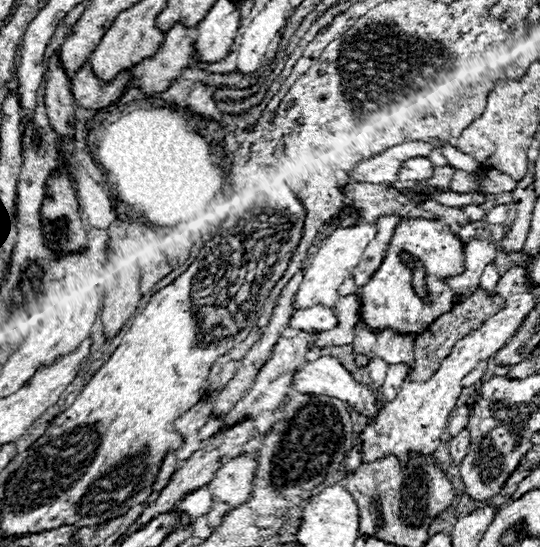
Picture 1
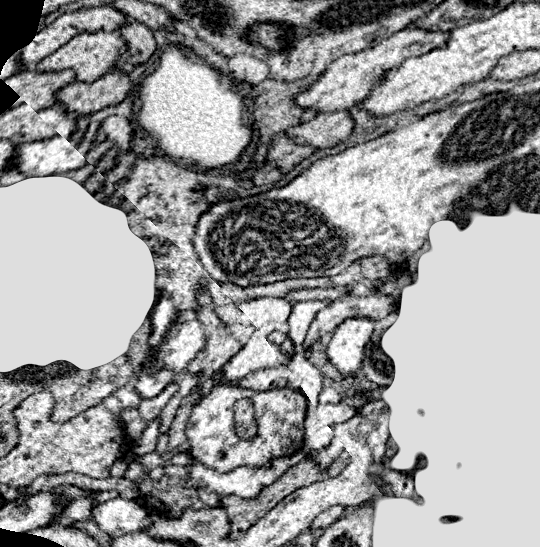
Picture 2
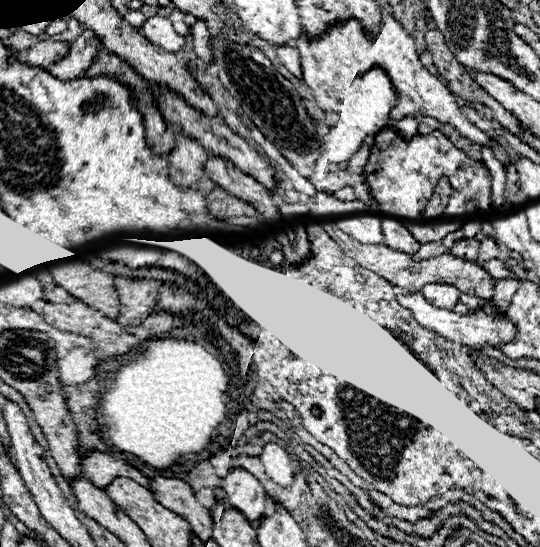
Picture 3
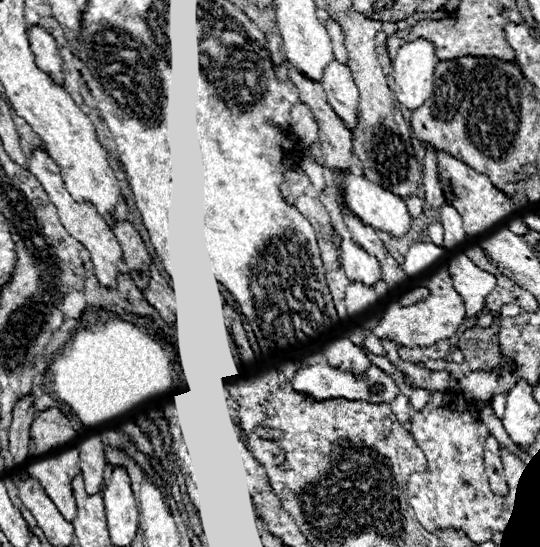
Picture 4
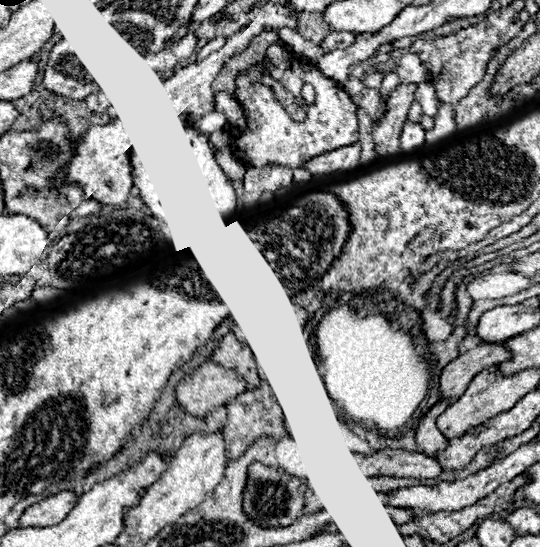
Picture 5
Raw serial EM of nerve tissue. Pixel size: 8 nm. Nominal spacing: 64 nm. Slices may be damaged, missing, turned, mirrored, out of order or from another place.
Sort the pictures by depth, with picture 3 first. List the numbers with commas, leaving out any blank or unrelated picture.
3, 5, 1, 2, 4

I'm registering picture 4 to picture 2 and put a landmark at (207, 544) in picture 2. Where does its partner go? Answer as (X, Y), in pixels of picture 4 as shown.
(536, 316)

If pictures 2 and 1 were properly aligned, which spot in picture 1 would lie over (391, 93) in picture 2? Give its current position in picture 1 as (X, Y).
(76, 354)

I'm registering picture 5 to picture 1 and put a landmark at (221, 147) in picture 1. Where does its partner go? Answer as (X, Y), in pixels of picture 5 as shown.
(400, 314)

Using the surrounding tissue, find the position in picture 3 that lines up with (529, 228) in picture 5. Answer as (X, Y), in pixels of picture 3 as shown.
(346, 490)

